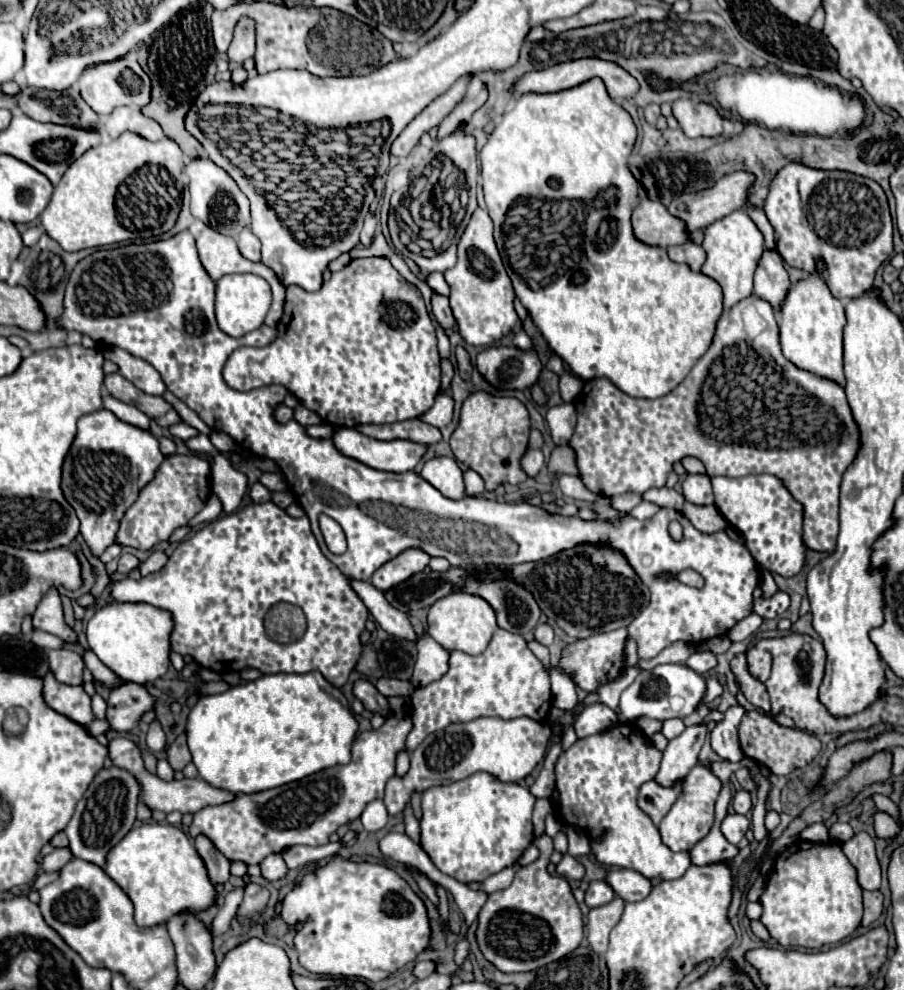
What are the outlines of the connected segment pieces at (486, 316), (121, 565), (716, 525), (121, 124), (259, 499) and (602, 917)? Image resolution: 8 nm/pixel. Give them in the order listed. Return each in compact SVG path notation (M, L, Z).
M477 209L473 213L457 245L457 263L455 267L445 271L445 281L451 289L449 293L451 309L465 343L473 347L487 347L513 331L513 327L519 321L513 307L515 291L503 267L501 255L497 253L493 241L493 221L487 215L487 211Z
M123 553L123 555L119 557L119 563L117 563L117 573L127 575L127 573L131 573L135 567L139 567L139 559L137 559L135 555L131 555L131 553Z
M685 503L681 513L685 513L685 517L689 517L693 527L701 533L717 533L717 531L727 529L727 521L721 517L721 513L717 511L715 505L699 507L699 505Z
M117 107L111 115L103 117L103 129L117 139L123 131L131 131L147 141L161 141L165 137L163 129L149 117L145 117L139 109L133 107Z
M255 483L249 493L251 493L251 499L253 499L255 503L265 503L265 501L271 499L271 491L269 491L265 485L261 485L261 483Z
M615 897L609 905L597 907L589 911L587 917L587 939L595 953L605 953L609 943L609 933L615 927L615 923L621 919L623 913L623 901L621 897Z

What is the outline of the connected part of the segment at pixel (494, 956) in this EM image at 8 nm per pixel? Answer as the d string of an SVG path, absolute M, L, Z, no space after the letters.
M541 833L533 843L539 849L539 859L521 867L507 889L491 893L477 919L477 943L483 957L505 973L533 971L541 965L559 961L577 949L583 939L583 915L571 893L569 881L547 871L553 839Z

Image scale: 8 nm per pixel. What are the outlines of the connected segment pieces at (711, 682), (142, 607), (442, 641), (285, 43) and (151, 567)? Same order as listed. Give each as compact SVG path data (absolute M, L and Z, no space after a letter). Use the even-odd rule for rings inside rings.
M707 677L707 691L705 691L705 697L701 699L701 705L707 705L707 703L715 701L721 693L723 693L723 687L719 685L719 681L713 679L713 677Z
M109 603L95 611L87 623L89 649L121 679L131 683L149 683L165 675L169 667L169 633L173 621L163 609L145 603Z
M453 593L447 595L439 601L435 601L429 609L429 617L427 617L429 629L427 633L447 651L463 651L469 655L479 655L485 651L485 647L491 641L493 631L497 629L495 623L495 613L491 609L491 605L481 599L481 597L473 597L467 593Z
M257 1L251 5L233 5L233 9L213 11L211 31L216 56L224 54L233 39L233 27L239 17L253 17L257 23L257 53L255 65L259 73L275 69L307 69L317 77L349 77L367 75L397 57L393 45L377 29L355 21L347 13L335 9L317 7L283 7L269 1ZM339 15L339 21L337 21Z
M153 551L153 553L141 563L141 575L145 577L145 575L161 569L161 567L167 563L167 559L169 559L169 557L167 557L163 551Z

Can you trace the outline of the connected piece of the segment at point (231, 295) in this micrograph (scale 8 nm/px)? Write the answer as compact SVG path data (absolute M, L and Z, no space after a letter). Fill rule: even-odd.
M243 273L229 275L217 281L217 297L215 297L215 315L219 327L231 337L243 337L263 325L263 319L271 307L271 289L263 277Z

